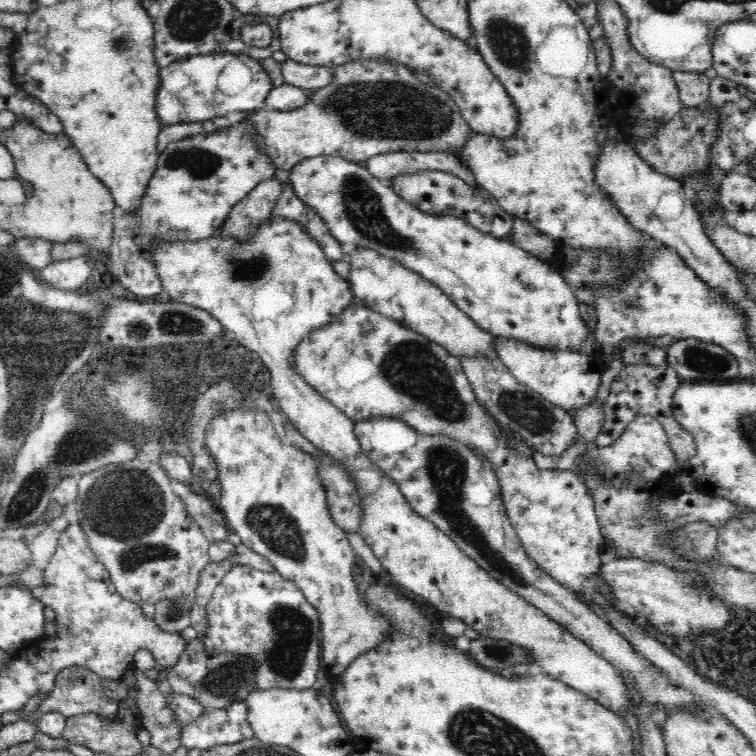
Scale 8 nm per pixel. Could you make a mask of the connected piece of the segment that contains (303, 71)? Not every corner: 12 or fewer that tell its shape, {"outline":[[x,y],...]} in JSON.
{"outline":[[281,63],[284,83],[308,92],[335,79],[332,68]]}

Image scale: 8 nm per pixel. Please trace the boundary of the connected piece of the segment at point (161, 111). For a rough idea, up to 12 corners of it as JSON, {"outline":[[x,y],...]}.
{"outline":[[210,52],[160,69],[158,121],[207,121],[258,110],[274,88],[258,60],[238,96],[216,82],[238,56]]}

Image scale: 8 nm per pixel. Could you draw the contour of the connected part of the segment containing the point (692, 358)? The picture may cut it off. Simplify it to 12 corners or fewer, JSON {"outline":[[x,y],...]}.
{"outline":[[697,338],[666,349],[678,376],[698,382],[738,378],[736,357]]}

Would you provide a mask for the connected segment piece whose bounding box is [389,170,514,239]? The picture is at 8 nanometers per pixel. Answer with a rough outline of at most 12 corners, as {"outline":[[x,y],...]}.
{"outline":[[438,170],[389,184],[404,202],[494,238],[513,216],[484,188]]}

